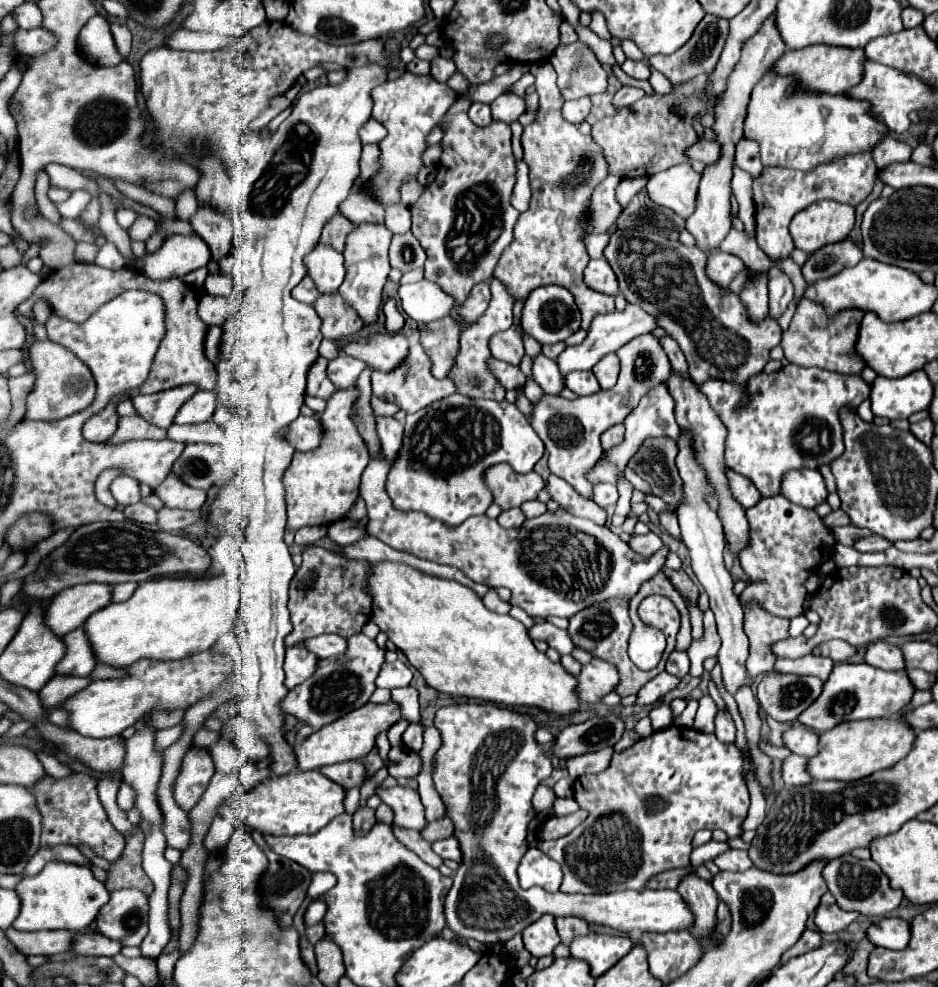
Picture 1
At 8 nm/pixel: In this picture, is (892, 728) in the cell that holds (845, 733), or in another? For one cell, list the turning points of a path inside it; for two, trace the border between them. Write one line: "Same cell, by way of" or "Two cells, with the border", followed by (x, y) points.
Same cell, by way of (868, 726)

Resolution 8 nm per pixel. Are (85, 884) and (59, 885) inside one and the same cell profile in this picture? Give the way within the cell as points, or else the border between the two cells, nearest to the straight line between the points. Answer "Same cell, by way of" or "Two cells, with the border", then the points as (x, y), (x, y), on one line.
Same cell, by way of (84, 886)

